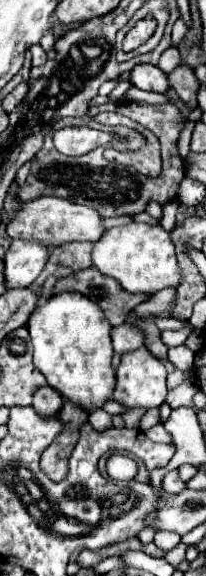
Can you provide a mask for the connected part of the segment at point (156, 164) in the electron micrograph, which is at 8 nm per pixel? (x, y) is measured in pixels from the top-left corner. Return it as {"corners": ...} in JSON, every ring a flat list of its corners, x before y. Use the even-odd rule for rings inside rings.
{"corners":[[143,129,143,137,145,137,145,145,141,151,117,151,117,153,105,153,105,157,113,163,121,163,127,167,137,169,139,173,145,175,159,175,161,171,161,145,157,141,157,137,153,133,147,133,147,129]]}

